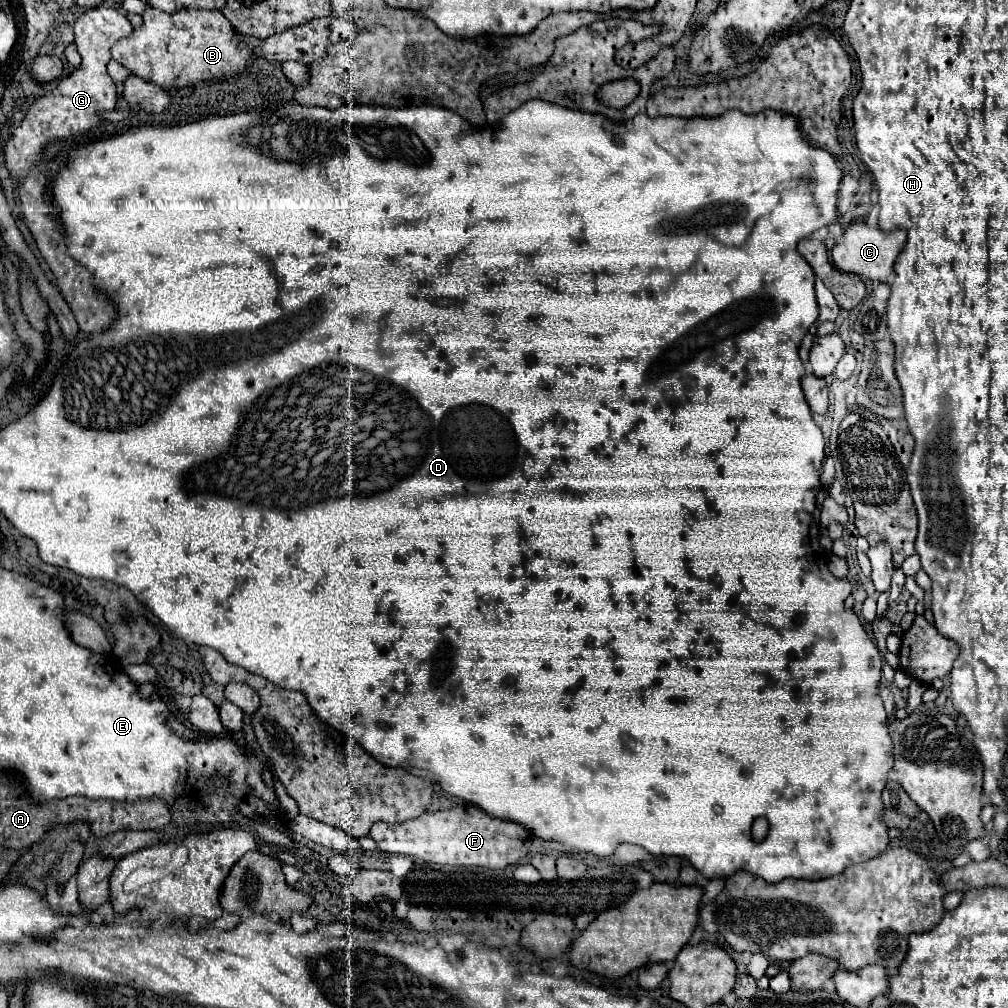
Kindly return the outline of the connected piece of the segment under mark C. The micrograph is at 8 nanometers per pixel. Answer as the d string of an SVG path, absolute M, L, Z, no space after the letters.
M857 220L837 240L835 248L831 250L831 258L841 272L869 278L871 282L889 282L889 274L893 272L897 256L905 248L905 242L907 242L905 230L893 230L893 234L891 232L885 234L879 228L869 228L863 220Z

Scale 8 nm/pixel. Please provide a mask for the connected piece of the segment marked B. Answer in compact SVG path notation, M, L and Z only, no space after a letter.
M147 8L143 12L141 28L135 28L129 36L121 38L111 48L111 54L113 60L123 64L135 76L155 82L167 90L237 74L245 70L253 58L247 42L237 38L233 26L219 10L195 8L185 8L171 14L159 12L157 8Z

